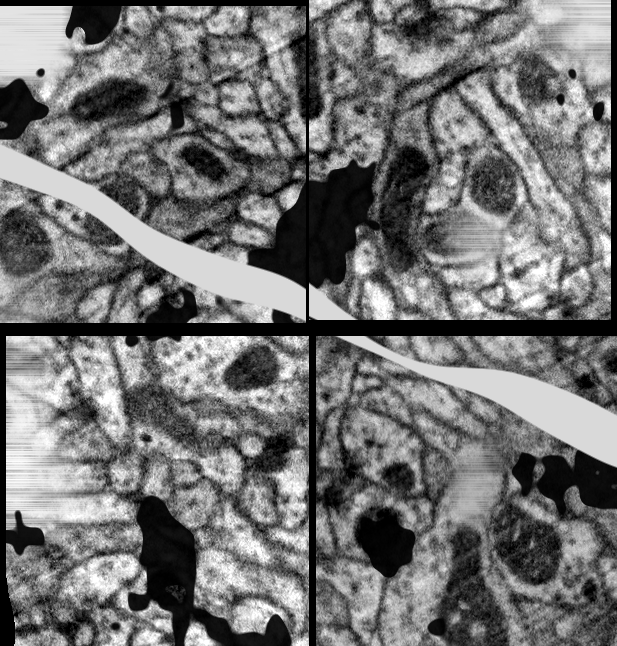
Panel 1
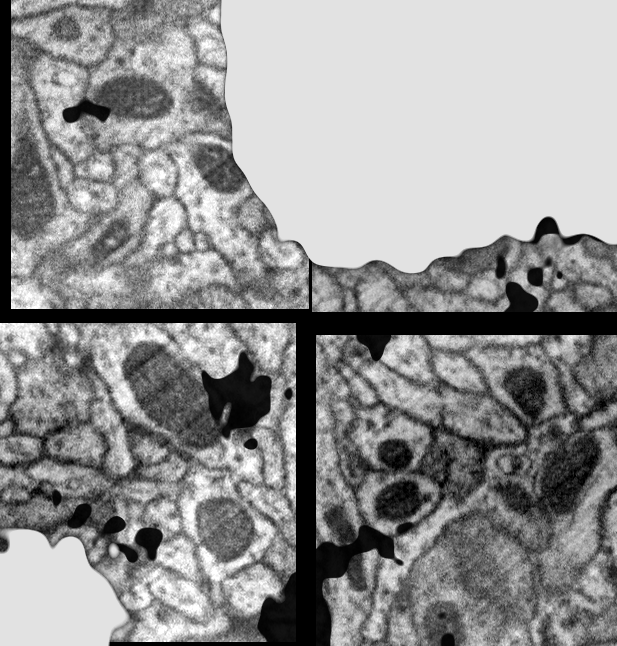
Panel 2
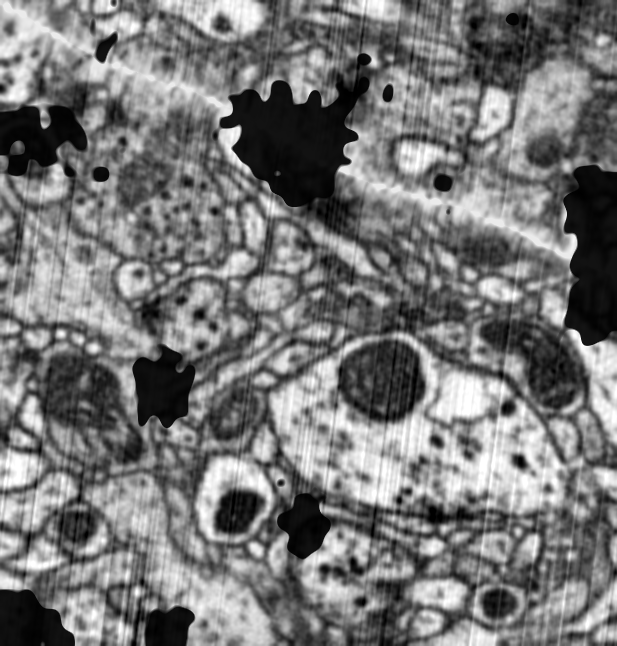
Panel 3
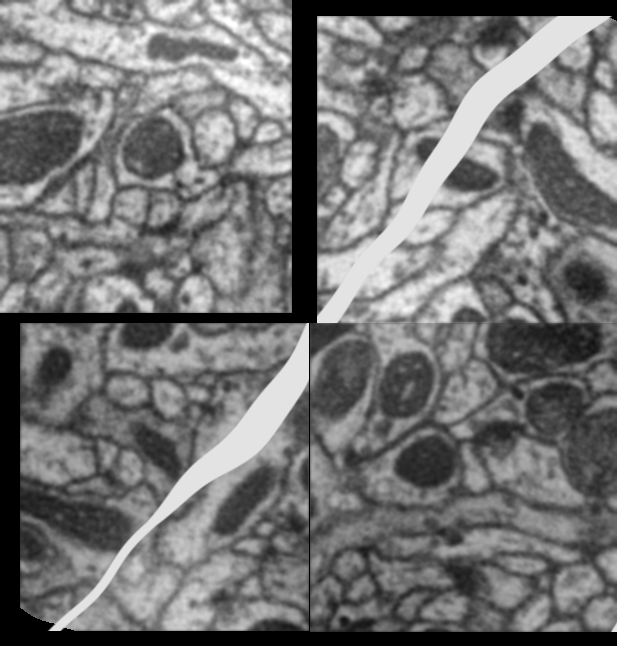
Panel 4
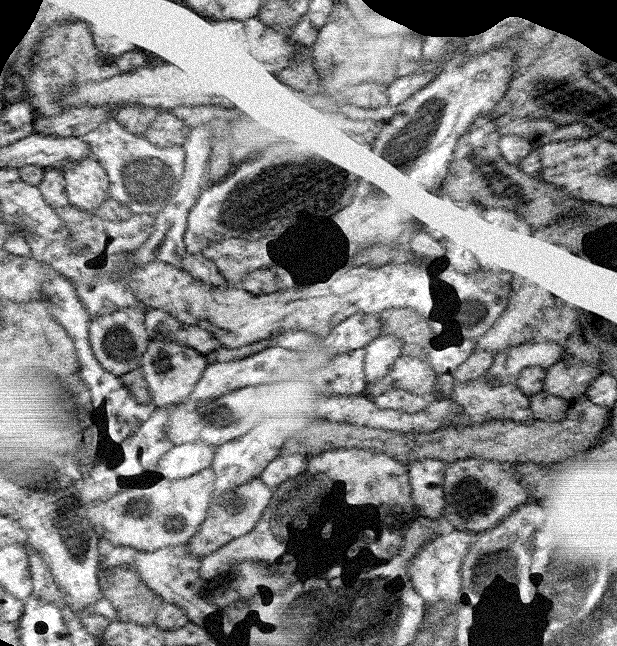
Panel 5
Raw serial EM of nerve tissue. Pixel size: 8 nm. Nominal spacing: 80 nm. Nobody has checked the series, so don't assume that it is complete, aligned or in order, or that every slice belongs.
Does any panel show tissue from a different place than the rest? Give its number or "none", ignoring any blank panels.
3

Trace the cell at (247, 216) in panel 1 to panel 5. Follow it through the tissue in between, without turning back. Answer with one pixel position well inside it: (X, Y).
(383, 352)

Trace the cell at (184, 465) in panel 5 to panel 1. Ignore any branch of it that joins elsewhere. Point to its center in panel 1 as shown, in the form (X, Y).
(432, 345)

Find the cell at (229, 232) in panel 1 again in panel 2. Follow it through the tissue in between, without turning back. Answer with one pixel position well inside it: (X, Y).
(281, 252)

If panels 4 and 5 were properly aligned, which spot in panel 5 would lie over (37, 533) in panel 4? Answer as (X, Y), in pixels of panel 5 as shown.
(614, 91)

